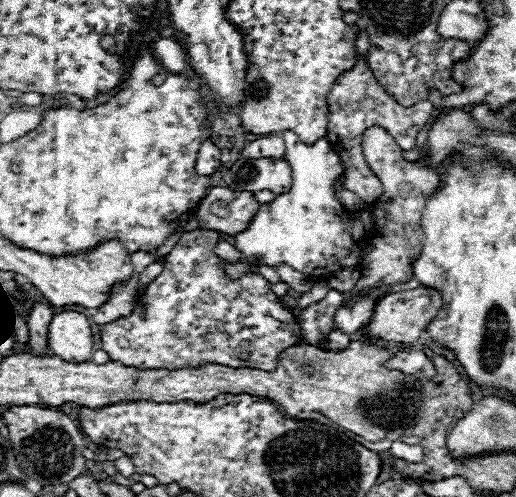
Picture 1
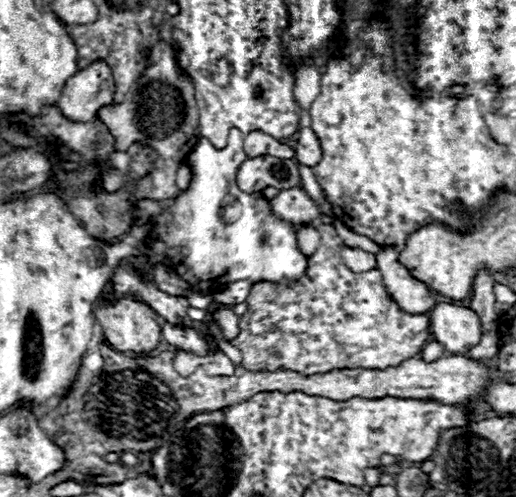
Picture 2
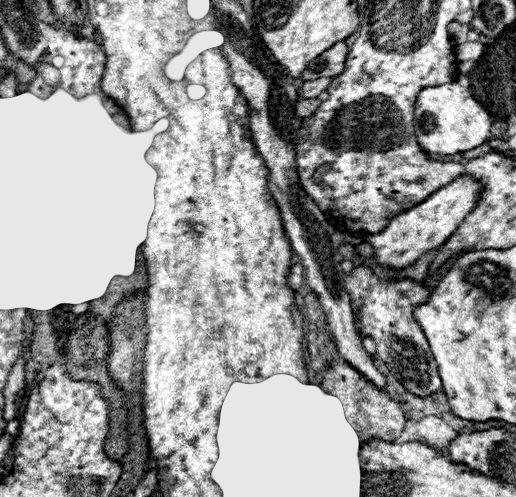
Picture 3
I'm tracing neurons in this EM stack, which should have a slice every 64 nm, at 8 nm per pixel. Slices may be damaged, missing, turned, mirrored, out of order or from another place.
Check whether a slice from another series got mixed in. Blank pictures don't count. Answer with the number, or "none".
3

